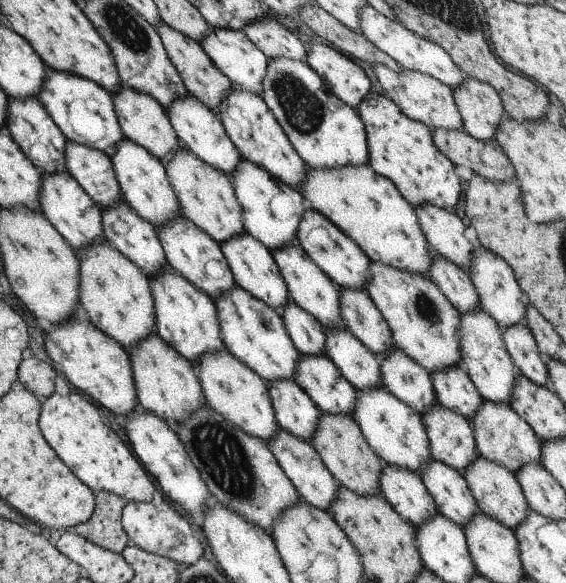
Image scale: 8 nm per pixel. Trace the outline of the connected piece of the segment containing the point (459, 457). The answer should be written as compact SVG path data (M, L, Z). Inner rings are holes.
M438 403L420 418L427 432L431 459L460 473L472 466L478 451L472 426L465 418Z

